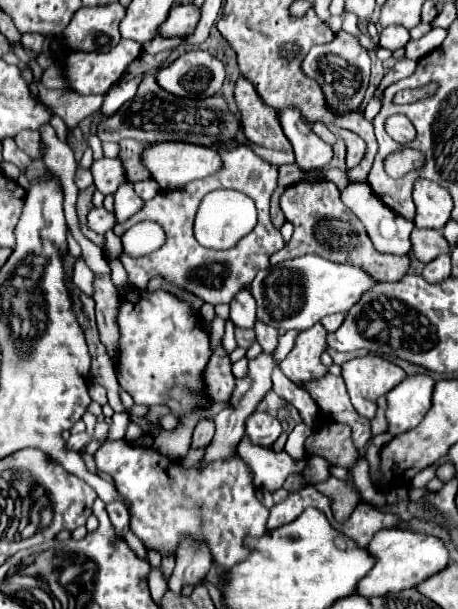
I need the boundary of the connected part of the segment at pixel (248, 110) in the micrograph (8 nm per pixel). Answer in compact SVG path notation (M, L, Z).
M243 76L237 80L237 86L235 86L235 102L241 112L243 132L249 142L269 150L291 152L291 144L283 134L283 130L279 128L275 110L267 108L259 100L255 88L247 80L243 80Z

